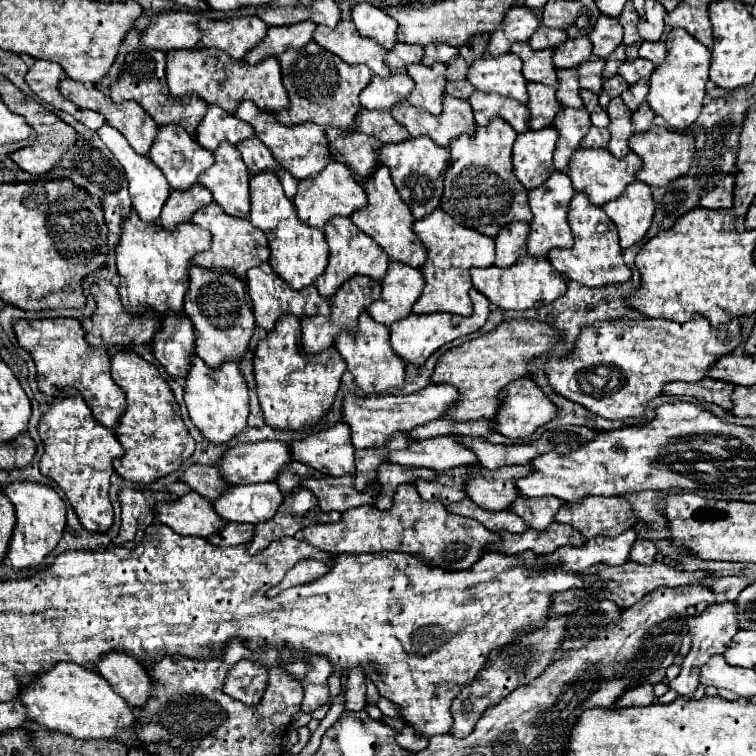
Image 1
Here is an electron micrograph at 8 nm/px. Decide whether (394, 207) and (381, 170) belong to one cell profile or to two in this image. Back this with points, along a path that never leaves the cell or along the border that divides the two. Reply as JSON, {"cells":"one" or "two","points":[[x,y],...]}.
{"cells":"one","points":[[382,189]]}

